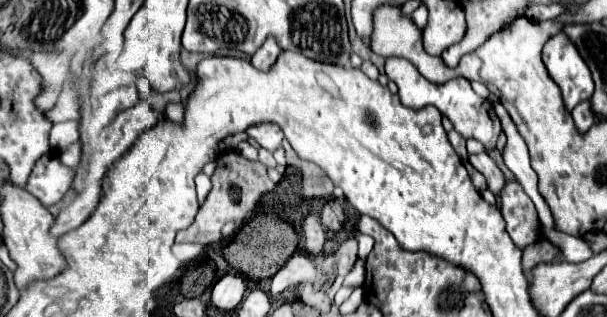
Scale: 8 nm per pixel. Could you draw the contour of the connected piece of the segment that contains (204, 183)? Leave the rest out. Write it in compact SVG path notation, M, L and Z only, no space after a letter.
M200 173L200 175L196 177L196 191L198 191L198 201L204 201L204 197L206 197L208 191L210 191L210 177L208 177L208 175Z

